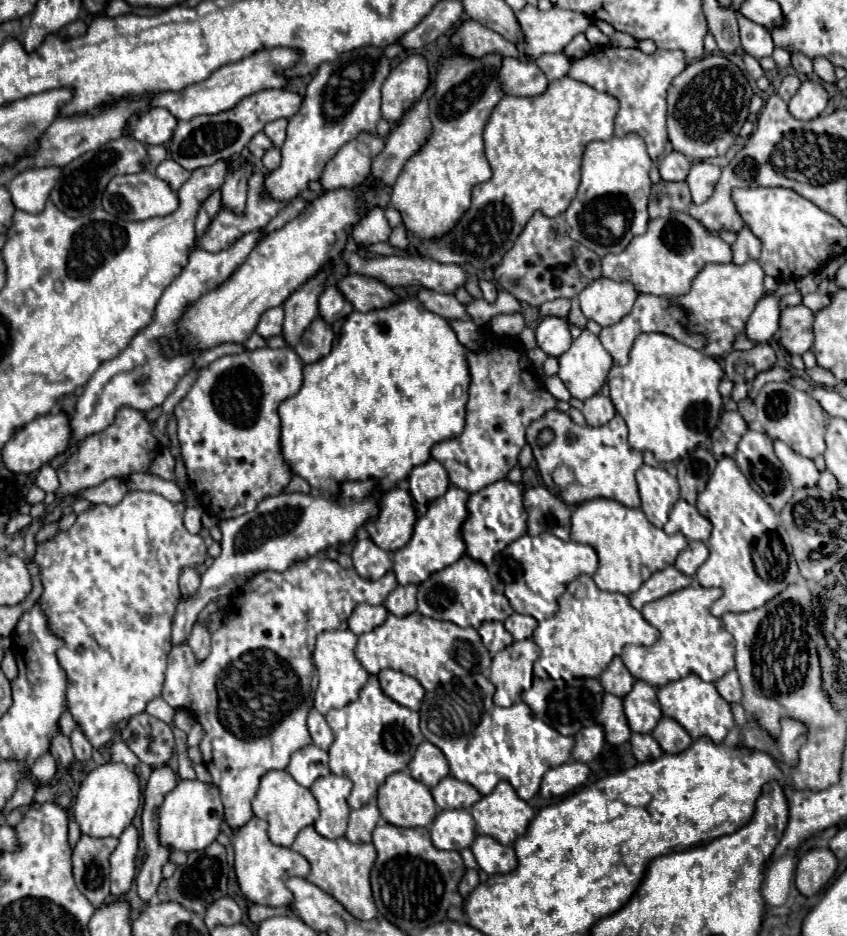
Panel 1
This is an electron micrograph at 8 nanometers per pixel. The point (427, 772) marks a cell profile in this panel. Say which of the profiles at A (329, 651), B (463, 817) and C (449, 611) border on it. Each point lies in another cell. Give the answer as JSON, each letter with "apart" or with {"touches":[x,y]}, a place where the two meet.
{"A":"apart","B":"apart","C":"apart"}

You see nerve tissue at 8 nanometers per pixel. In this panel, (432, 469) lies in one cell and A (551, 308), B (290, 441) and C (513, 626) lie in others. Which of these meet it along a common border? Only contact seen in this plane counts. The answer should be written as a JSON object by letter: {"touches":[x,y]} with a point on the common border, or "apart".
{"A":"apart","B":{"touches":[413,468]},"C":"apart"}

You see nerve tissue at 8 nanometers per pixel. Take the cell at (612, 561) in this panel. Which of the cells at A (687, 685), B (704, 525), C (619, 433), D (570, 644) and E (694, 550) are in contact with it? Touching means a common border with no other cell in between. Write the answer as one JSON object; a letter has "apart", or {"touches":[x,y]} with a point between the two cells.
{"A":"apart","B":{"touches":[675,532]},"C":{"touches":[608,498]},"D":{"touches":[606,590]},"E":{"touches":[680,552]}}

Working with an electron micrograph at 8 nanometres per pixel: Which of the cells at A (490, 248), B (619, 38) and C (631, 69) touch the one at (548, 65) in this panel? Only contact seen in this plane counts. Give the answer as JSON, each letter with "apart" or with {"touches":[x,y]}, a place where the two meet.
{"A":{"touches":[557,78]},"B":"apart","C":{"touches":[569,67]}}

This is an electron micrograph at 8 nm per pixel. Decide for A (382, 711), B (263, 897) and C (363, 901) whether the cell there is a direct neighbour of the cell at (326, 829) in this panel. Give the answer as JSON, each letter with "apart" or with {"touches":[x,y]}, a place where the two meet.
{"A":{"touches":[351,789]},"B":"apart","C":{"touches":[325,836]}}

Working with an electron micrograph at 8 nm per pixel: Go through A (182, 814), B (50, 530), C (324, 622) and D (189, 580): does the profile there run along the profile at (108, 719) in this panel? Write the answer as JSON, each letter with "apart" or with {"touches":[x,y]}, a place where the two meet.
{"A":"apart","B":{"touches":[48,538]},"C":{"touches":[165,670]},"D":{"touches":[179,575]}}

